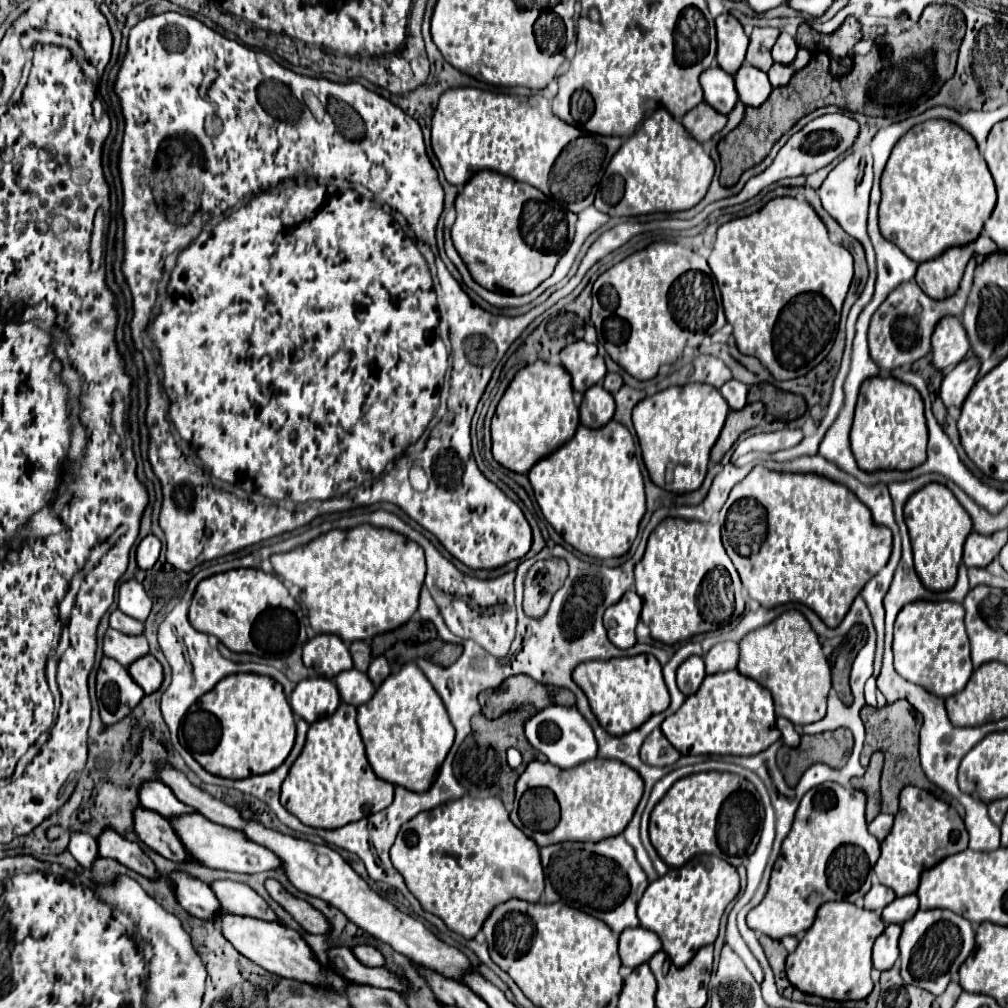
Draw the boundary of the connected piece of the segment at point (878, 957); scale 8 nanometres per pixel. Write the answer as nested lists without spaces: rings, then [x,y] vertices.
[[[888,925],[884,929],[884,933],[876,939],[874,943],[874,951],[872,951],[872,963],[874,969],[878,971],[886,971],[892,969],[900,951],[898,951],[898,939],[900,939],[902,927],[900,925]]]

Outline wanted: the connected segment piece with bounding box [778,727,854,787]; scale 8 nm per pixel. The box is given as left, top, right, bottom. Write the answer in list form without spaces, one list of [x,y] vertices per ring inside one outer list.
[[[850,729],[826,731],[820,735],[802,735],[802,743],[796,749],[782,747],[778,753],[778,765],[784,779],[794,787],[802,773],[814,763],[826,763],[830,767],[844,767],[852,753],[854,737]]]

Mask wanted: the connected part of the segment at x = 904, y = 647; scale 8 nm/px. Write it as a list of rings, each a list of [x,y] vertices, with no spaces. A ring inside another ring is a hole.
[[[916,601],[906,605],[894,625],[894,667],[898,675],[910,683],[922,685],[926,691],[936,693],[938,697],[950,697],[960,693],[974,665],[970,661],[970,643],[964,625],[964,607],[954,601]]]

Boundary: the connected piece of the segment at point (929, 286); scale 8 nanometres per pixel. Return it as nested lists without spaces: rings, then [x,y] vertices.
[[[980,235],[976,241],[968,245],[952,247],[944,251],[940,257],[928,263],[922,263],[918,267],[916,281],[928,297],[934,297],[934,299],[950,297],[960,287],[960,277],[964,275],[968,261],[974,255],[988,257],[988,253],[996,253],[996,251],[998,251],[996,243],[990,237]]]

